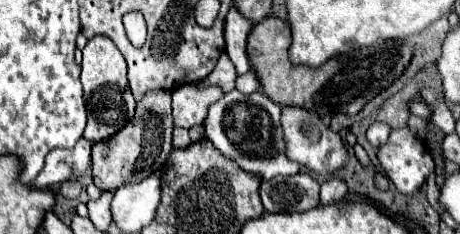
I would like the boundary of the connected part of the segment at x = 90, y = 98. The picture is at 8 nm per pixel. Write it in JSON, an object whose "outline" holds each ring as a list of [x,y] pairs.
{"outline":[[[102,35],[92,37],[82,49],[82,53],[84,53],[82,85],[84,85],[86,107],[88,107],[88,125],[84,129],[84,139],[88,139],[90,143],[108,141],[134,115],[134,95],[126,79],[126,59],[124,55],[120,55],[118,47],[110,39],[104,39]]]}

